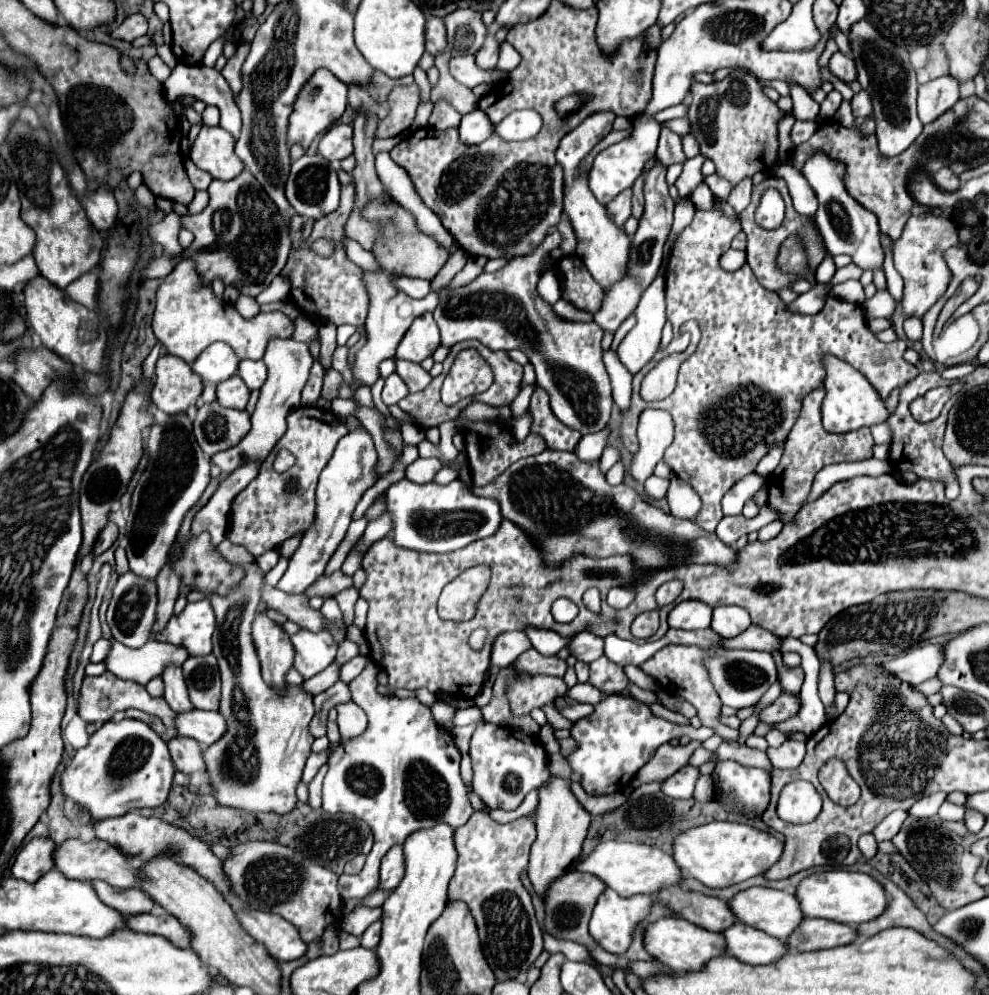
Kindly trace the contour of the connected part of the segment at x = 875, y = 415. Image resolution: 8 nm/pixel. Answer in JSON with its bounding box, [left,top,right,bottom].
[821,356,889,432]

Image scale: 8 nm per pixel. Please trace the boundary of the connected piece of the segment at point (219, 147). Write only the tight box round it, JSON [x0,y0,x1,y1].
[191,126,245,180]

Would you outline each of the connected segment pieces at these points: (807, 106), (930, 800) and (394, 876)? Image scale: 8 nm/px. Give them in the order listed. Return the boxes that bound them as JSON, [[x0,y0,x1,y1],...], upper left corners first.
[[789,82,819,120],[909,794,947,819],[381,844,405,890]]

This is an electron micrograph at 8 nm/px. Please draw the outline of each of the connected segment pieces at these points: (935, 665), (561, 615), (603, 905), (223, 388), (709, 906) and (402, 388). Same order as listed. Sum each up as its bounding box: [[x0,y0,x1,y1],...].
[[883,640,941,684],[553,598,577,622],[589,888,653,954],[217,374,251,410],[659,886,737,932],[381,374,409,406]]

